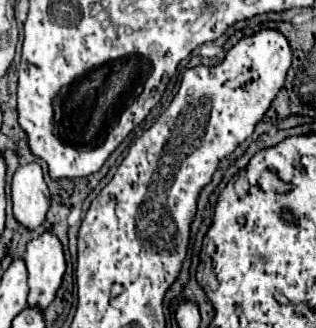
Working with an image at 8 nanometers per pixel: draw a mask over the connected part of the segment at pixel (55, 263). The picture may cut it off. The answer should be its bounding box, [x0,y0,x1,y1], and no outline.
[24,231,66,309]

